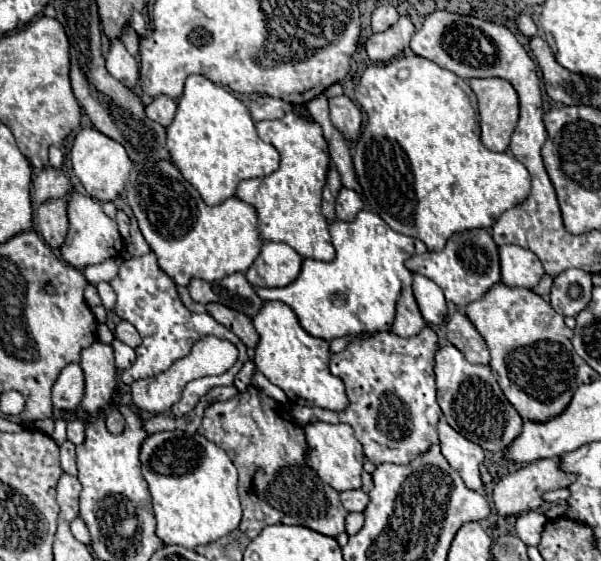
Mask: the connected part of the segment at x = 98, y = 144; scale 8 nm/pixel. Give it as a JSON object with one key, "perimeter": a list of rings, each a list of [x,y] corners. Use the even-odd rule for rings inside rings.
{"perimeter":[[[96,128],[78,132],[78,136],[74,140],[74,146],[70,150],[70,160],[72,160],[74,174],[78,176],[78,180],[86,188],[88,196],[92,196],[98,202],[116,200],[116,196],[124,190],[124,184],[126,184],[130,168],[132,168],[132,160],[128,158],[124,146],[114,142],[112,138],[104,136]]]}

